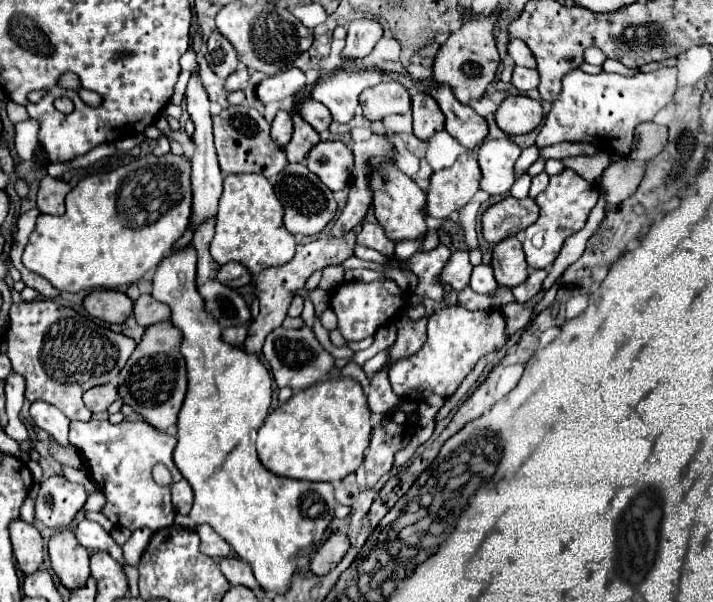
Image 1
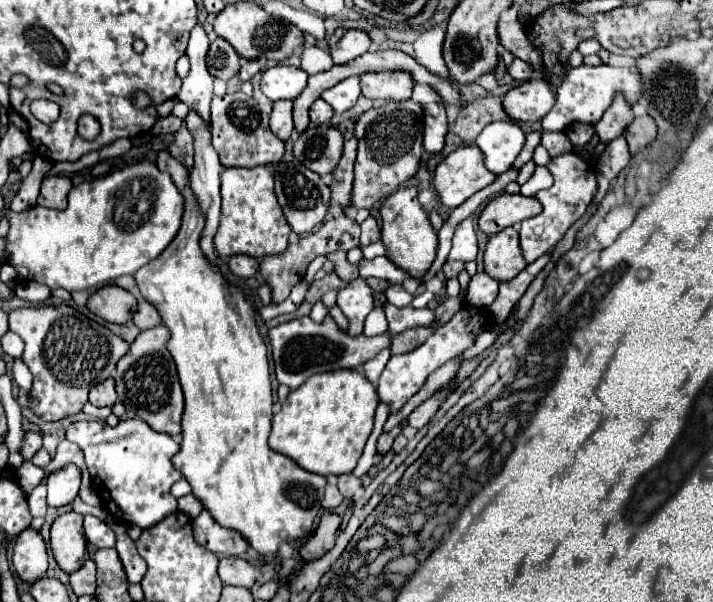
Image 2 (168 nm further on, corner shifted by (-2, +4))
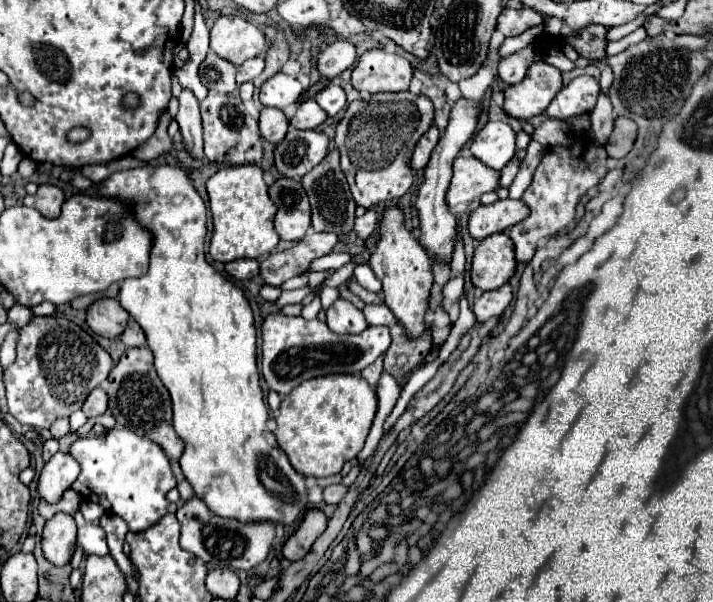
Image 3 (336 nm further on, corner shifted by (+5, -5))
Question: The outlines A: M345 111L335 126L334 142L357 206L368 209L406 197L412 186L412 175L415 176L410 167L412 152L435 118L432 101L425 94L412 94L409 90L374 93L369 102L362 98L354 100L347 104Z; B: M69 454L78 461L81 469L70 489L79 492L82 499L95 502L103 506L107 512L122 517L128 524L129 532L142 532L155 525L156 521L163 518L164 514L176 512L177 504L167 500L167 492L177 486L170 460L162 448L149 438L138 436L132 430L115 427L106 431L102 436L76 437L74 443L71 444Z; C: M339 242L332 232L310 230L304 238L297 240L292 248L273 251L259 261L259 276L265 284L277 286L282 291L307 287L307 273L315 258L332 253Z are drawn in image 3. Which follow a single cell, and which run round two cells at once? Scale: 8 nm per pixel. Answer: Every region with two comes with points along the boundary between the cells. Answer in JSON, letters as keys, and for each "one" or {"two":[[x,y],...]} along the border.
{"A":"one","B":"one","C":{"two":[[306,274],[303,273],[286,279],[278,286]]}}

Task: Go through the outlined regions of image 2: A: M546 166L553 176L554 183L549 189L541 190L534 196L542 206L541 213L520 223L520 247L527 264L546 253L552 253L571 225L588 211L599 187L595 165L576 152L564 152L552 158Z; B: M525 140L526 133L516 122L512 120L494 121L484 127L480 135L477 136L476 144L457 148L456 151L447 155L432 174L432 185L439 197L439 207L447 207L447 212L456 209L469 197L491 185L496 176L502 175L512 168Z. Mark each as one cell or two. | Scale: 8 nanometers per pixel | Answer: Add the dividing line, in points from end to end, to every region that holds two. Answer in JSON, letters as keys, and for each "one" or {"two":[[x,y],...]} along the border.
{"A":"one","B":{"two":[[476,144],[482,154],[484,165],[495,176]]}}

